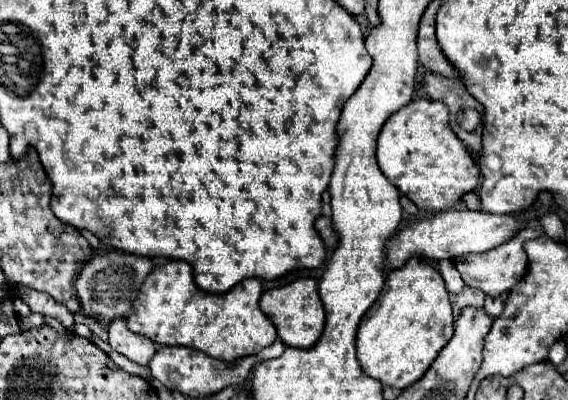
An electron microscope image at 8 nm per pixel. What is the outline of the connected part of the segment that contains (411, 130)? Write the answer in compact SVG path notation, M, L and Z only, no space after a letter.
M421 98L421 100L409 102L399 112L395 112L385 122L385 128L379 134L377 160L379 160L381 172L391 180L391 184L395 184L401 194L405 194L419 210L425 210L425 212L449 210L463 198L463 194L479 186L479 168L469 156L467 148L449 128L449 110L445 108L443 102Z

